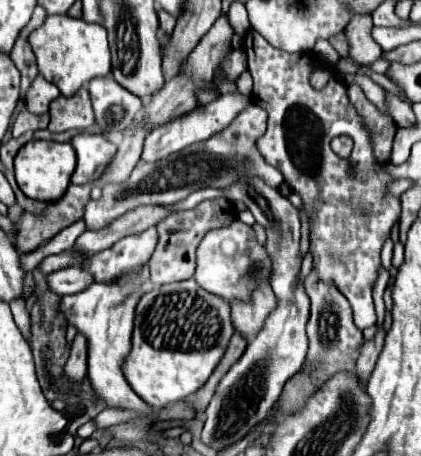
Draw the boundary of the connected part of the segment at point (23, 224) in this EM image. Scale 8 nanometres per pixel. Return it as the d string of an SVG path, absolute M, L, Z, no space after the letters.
M70 185L64 197L52 203L44 215L22 215L18 221L18 235L16 247L20 253L34 251L44 241L52 239L64 227L76 223L84 215L84 203L90 201L92 185Z

